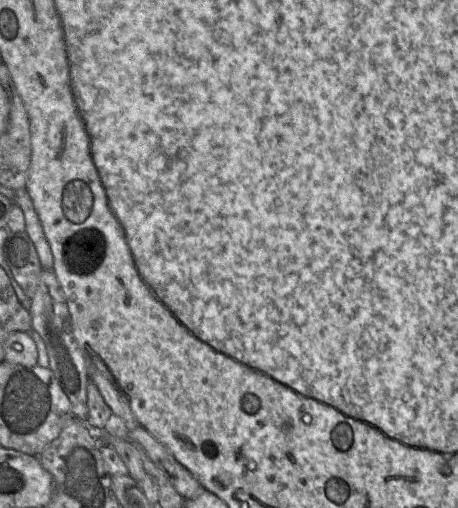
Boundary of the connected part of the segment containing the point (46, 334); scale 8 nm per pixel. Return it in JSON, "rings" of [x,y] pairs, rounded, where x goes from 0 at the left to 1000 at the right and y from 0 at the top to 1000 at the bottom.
{"rings":[[[92,531],[79,577],[68,591],[63,614],[68,620],[68,652],[79,652],[98,677],[107,711],[105,722],[146,778],[162,821],[188,831],[192,711],[162,665],[153,616],[131,559],[116,533]]]}

